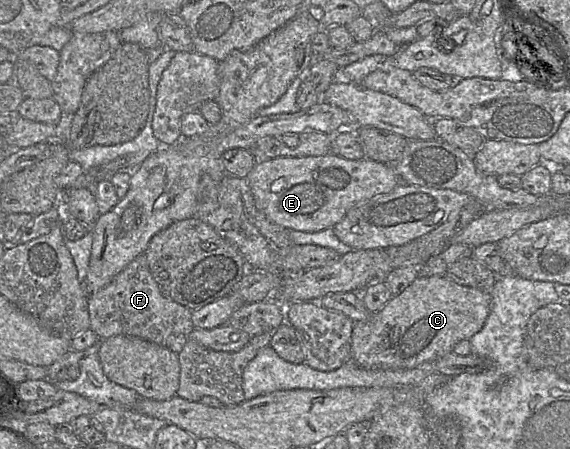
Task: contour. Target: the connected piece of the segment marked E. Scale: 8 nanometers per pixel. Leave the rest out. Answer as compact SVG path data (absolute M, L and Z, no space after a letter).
M330 152L323 156L279 157L258 161L247 176L247 183L252 191L256 207L269 220L286 229L320 232L334 227L354 206L374 196L391 192L401 181L392 165L367 158L349 160Z

